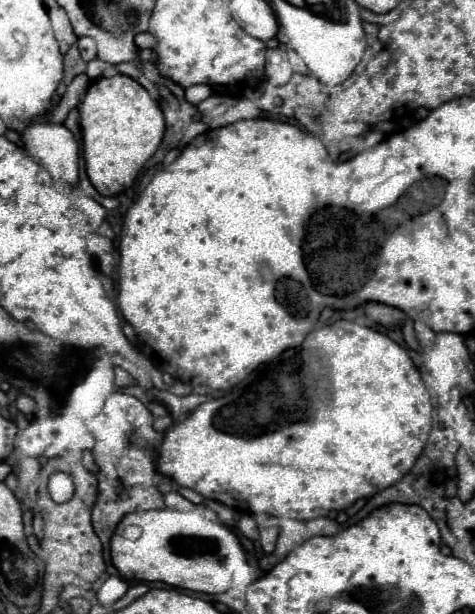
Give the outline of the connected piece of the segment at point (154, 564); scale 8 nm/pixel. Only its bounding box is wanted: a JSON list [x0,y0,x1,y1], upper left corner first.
[110,508,248,594]

